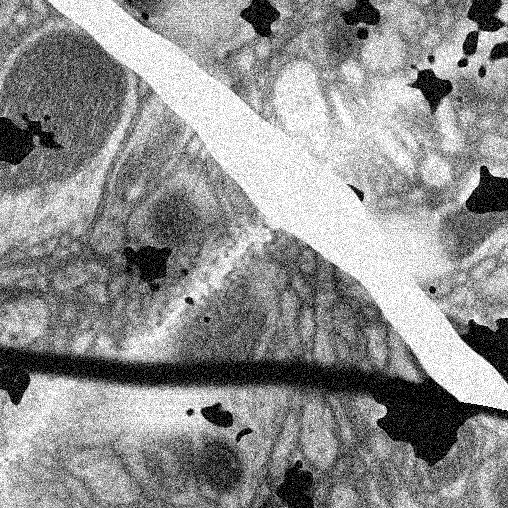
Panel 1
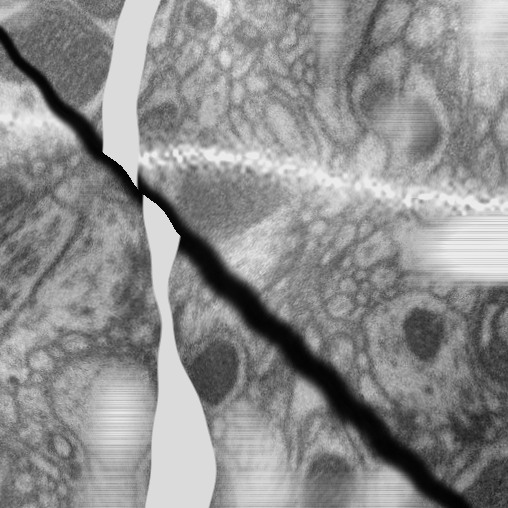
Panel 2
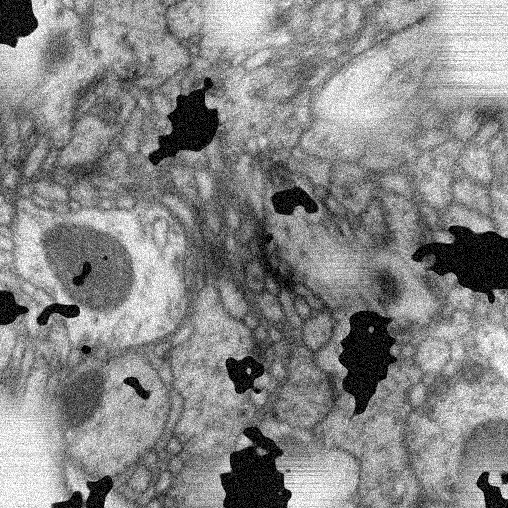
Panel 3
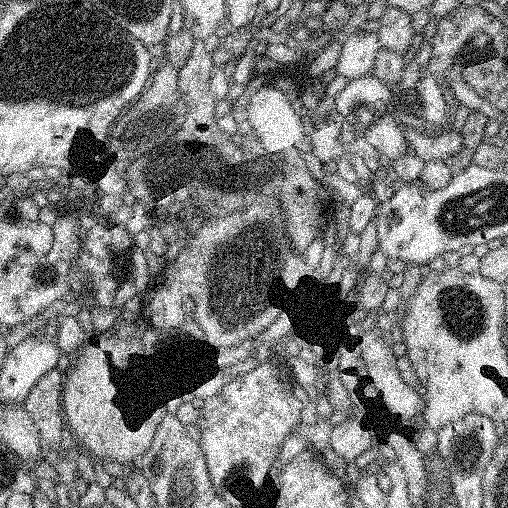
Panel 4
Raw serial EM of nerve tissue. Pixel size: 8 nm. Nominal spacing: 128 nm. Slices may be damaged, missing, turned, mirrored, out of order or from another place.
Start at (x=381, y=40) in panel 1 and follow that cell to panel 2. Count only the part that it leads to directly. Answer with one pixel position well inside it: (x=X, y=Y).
(x=385, y=31)

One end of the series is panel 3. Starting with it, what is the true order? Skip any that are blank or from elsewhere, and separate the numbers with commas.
3, 2, 4, 1

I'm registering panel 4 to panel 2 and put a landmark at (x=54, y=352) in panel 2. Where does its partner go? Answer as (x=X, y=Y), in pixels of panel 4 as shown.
(x=78, y=332)

